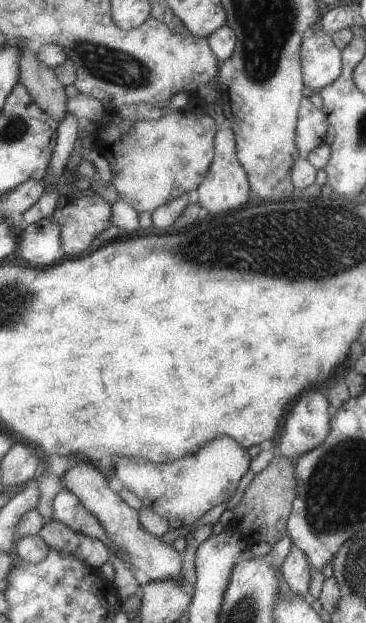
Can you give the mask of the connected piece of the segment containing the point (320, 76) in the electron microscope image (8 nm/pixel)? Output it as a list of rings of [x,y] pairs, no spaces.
[[[318,26],[312,28],[303,38],[299,49],[299,63],[301,63],[303,86],[309,87],[314,93],[329,86],[341,74],[340,50],[331,42],[330,34]]]

